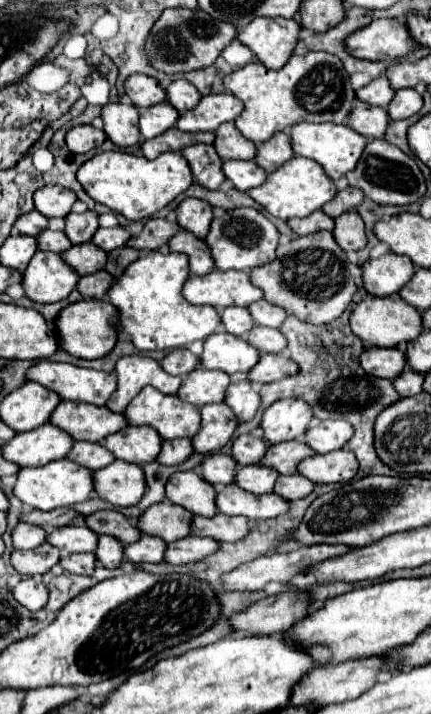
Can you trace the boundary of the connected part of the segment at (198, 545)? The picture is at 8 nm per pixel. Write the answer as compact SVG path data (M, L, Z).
M188 535L184 539L168 543L162 561L168 565L186 565L186 563L200 561L206 555L212 555L216 549L218 549L218 541L208 537Z

